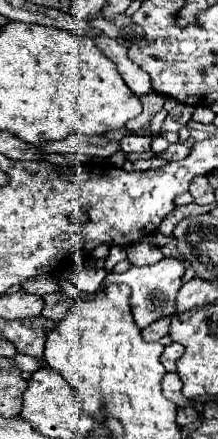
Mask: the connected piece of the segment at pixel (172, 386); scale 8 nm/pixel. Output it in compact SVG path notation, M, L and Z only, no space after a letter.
M165 374L165 378L163 378L163 396L169 398L171 402L175 402L179 408L191 404L191 400L181 394L181 380L179 380L177 374Z

